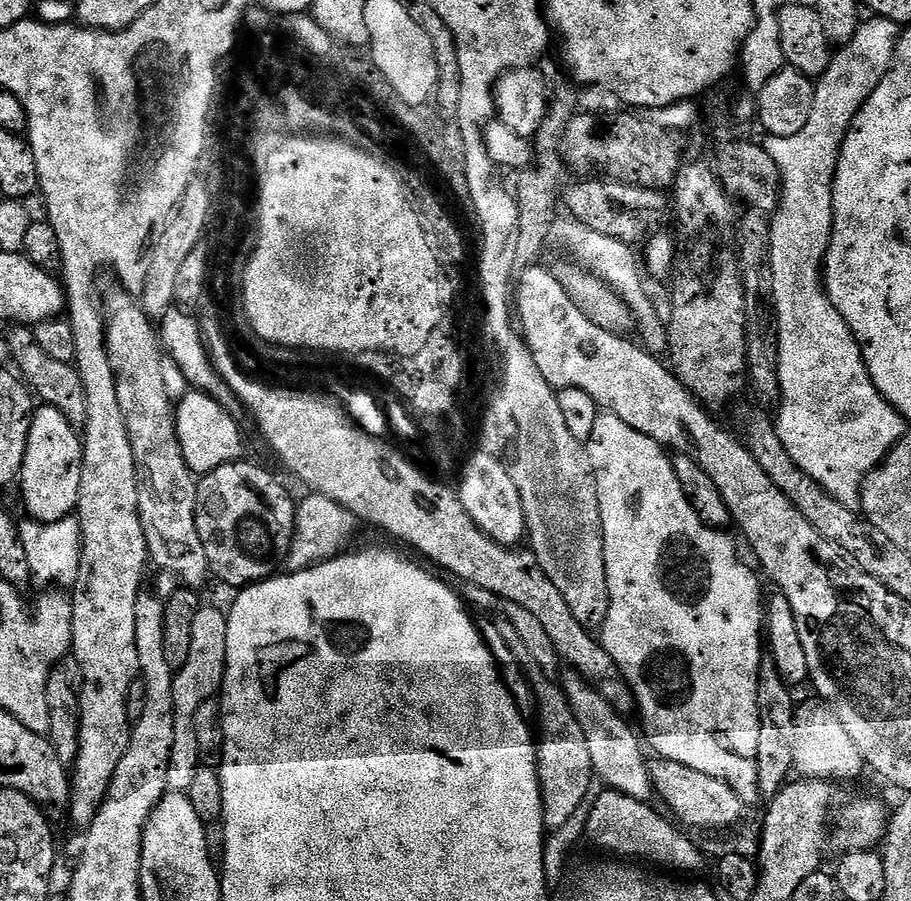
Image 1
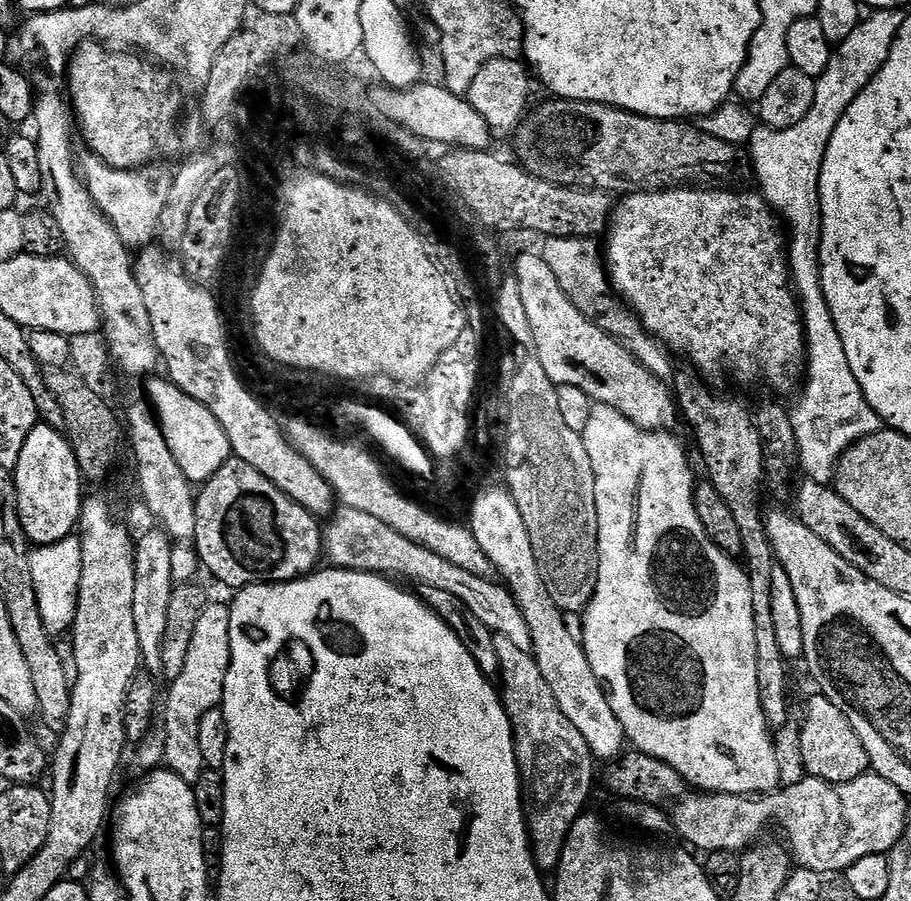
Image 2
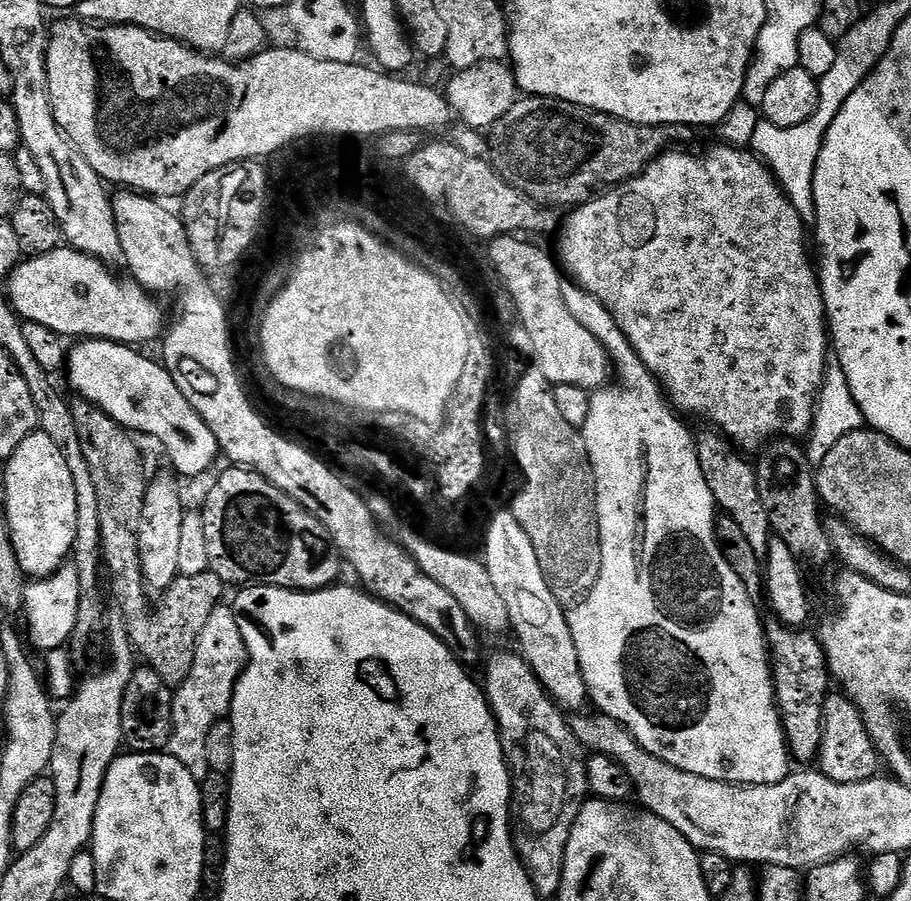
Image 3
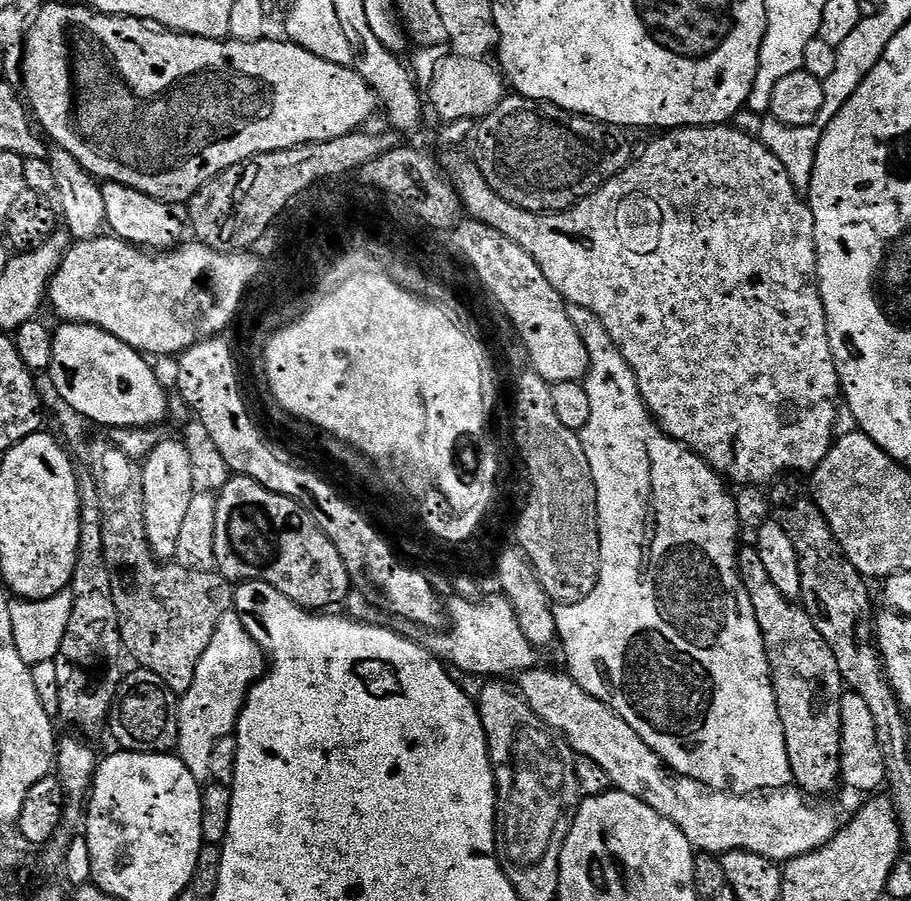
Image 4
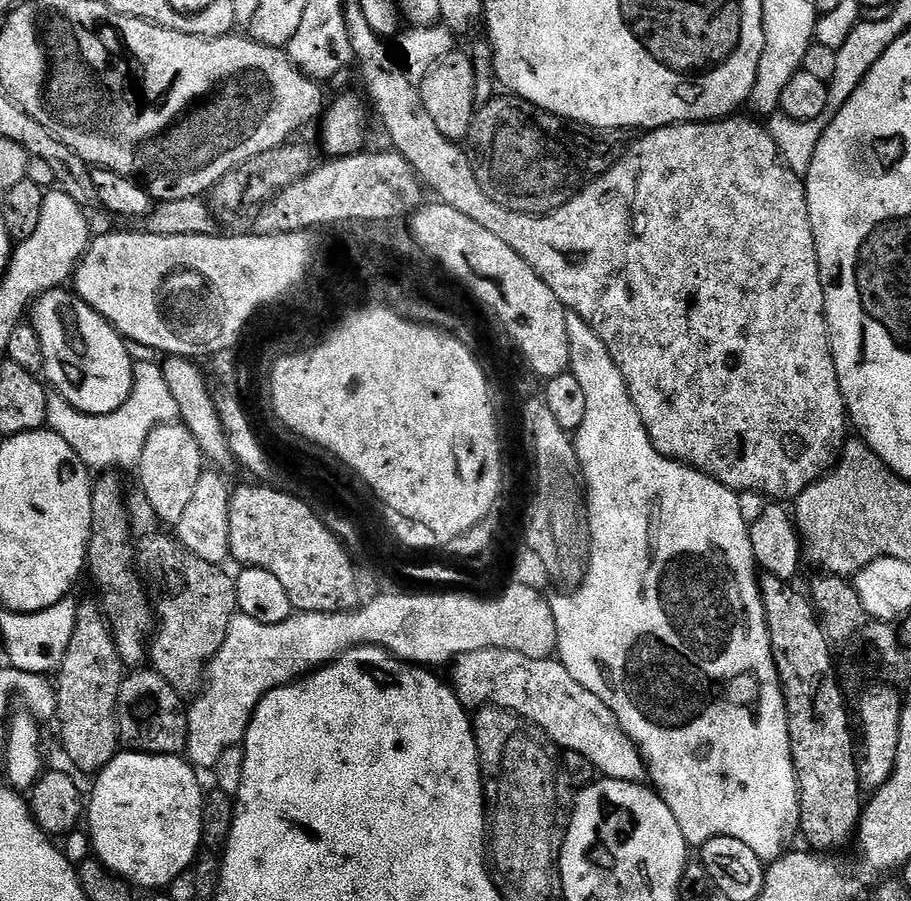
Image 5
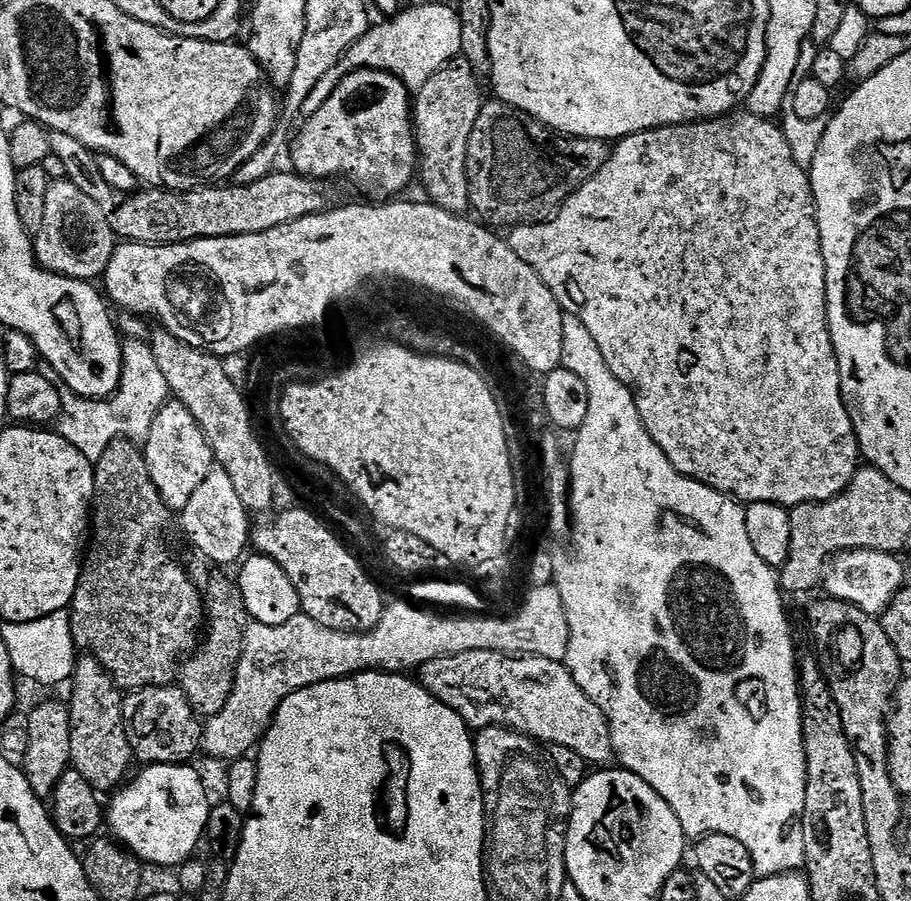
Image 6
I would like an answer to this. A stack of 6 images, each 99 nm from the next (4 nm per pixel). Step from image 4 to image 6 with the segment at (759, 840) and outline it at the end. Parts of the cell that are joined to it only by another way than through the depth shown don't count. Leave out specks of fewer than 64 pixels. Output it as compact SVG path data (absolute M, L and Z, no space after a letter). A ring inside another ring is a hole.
M474 650L426 662L418 670L418 679L438 702L457 712L469 729L499 724L548 746L557 744L578 750L589 765L613 763L612 739L606 718L602 710L586 698L582 686L574 682L567 663L541 656L508 656L504 652Z

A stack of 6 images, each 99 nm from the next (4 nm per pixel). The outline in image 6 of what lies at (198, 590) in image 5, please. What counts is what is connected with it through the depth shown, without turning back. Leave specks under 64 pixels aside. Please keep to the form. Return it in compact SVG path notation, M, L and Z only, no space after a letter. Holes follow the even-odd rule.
M216 572L195 573L204 598L206 635L194 654L179 665L178 687L184 692L190 706L200 718L218 714L224 709L228 693L232 691L232 677L236 671L236 660L244 641L244 632L250 623L250 606L242 598L242 590L235 579L227 580Z

